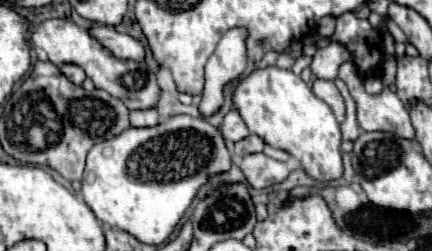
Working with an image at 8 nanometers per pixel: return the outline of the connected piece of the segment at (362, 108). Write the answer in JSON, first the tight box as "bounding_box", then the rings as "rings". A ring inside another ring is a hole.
{"bounding_box":[339,62,415,138],"rings":[[[347,62],[339,68],[339,78],[347,84],[355,104],[357,104],[357,122],[361,130],[389,130],[401,138],[415,138],[407,108],[395,92],[387,86],[379,96],[371,96],[363,90],[361,76],[355,64]]]}

